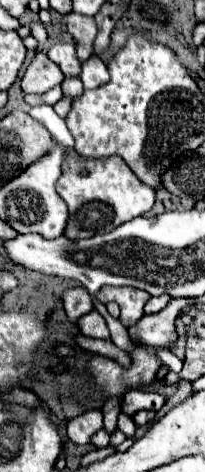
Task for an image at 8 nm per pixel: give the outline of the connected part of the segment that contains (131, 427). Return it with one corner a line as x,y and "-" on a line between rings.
121,412
119,414
119,422
117,422
117,428
125,434
125,436
133,436
133,432
135,432
135,424
133,424
133,420
125,414
125,412

